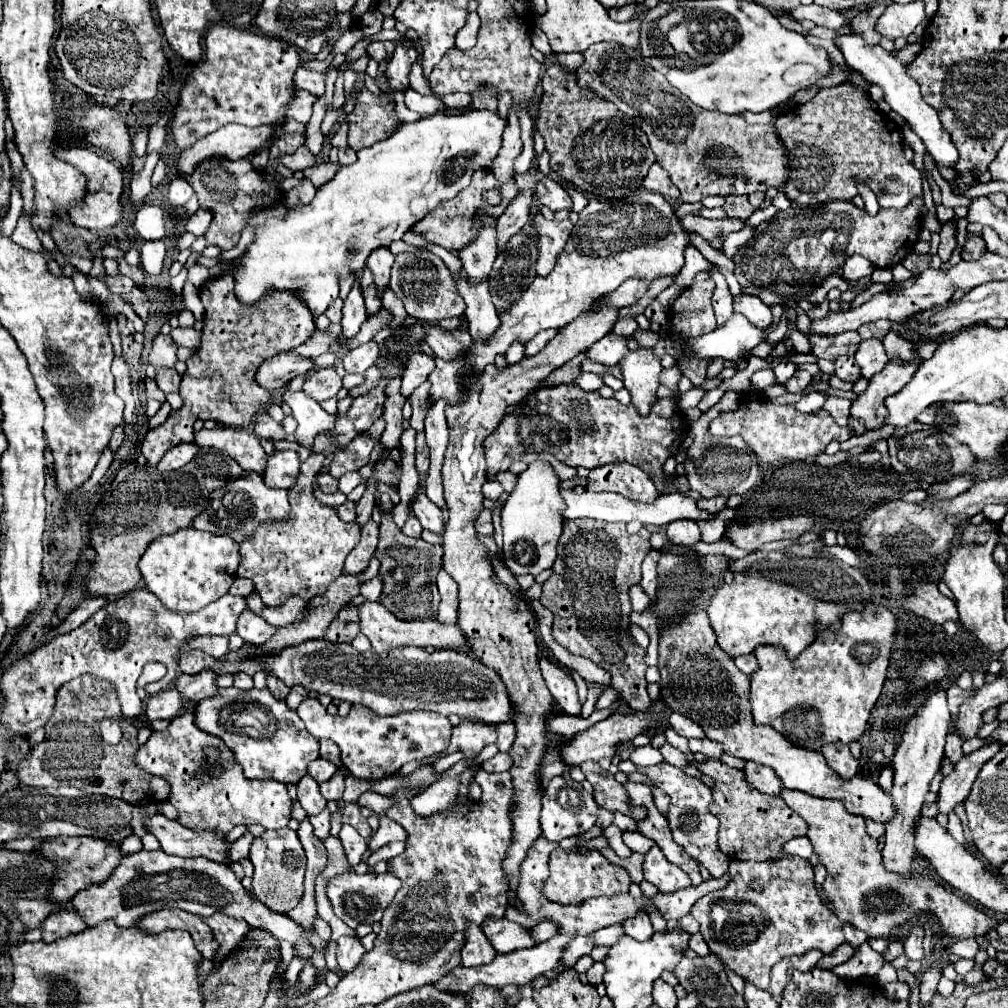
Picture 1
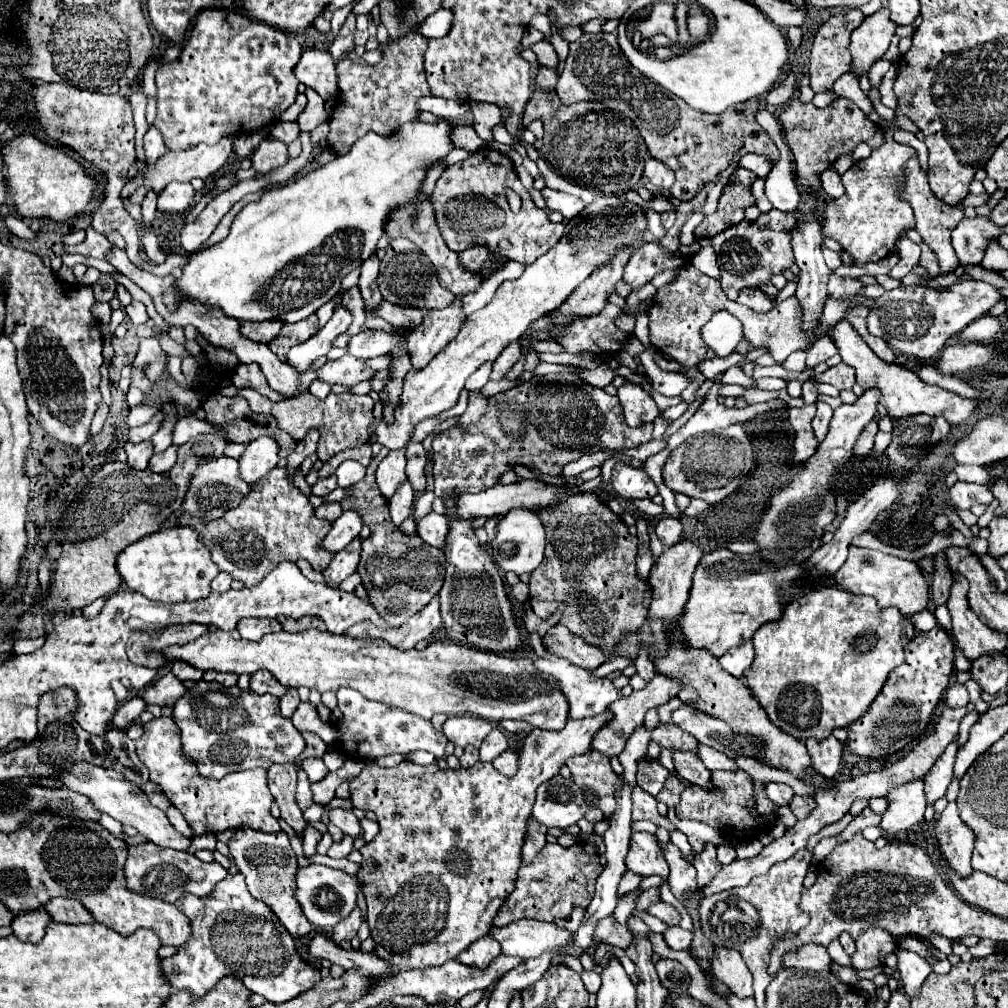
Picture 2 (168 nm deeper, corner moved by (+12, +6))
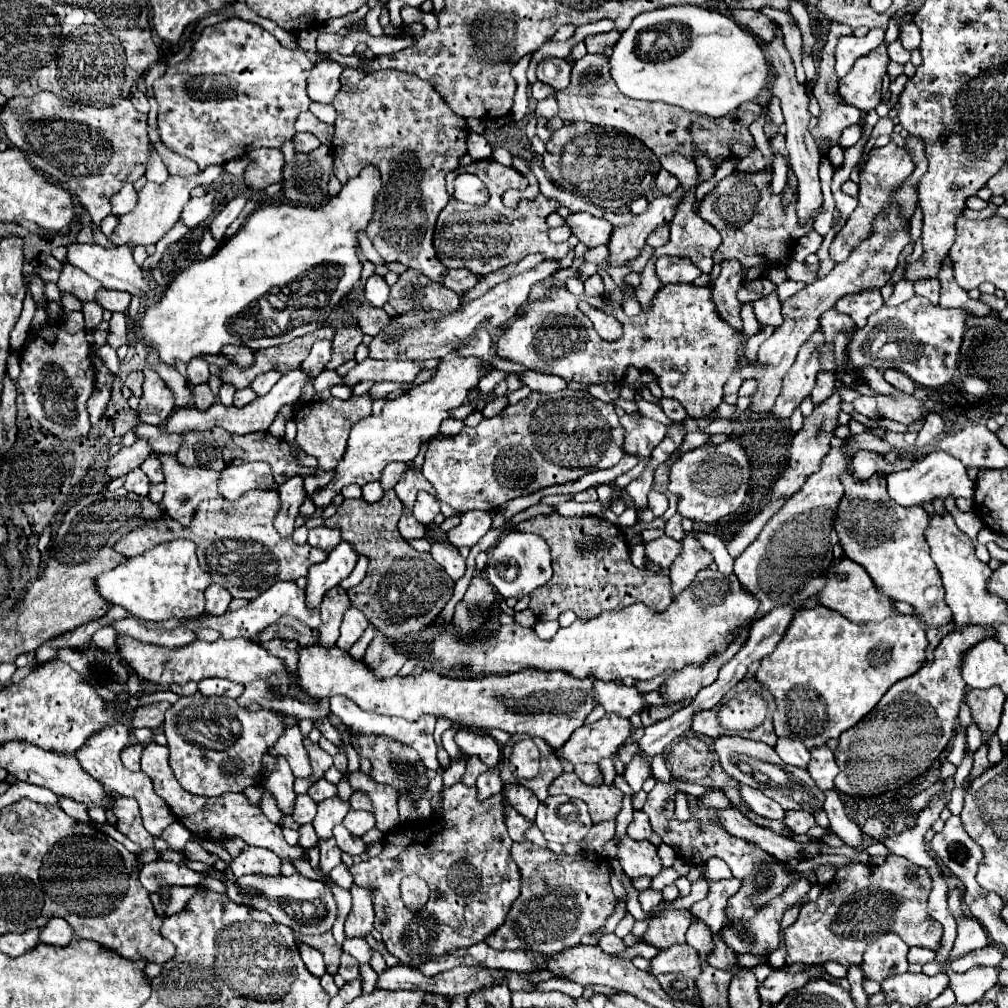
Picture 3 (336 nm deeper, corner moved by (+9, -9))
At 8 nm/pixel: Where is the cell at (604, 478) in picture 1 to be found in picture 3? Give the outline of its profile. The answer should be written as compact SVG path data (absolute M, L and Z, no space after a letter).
M650 491L648 493L648 509L656 515L656 517L660 517L666 509L668 509L668 499L666 499L666 495L662 495L662 493L658 493L658 491Z

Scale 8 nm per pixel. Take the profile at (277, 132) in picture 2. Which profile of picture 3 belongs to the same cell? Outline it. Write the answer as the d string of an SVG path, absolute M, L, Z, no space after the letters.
M296 133L292 137L292 145L294 145L296 153L306 153L306 151L316 149L320 145L320 141L312 133Z

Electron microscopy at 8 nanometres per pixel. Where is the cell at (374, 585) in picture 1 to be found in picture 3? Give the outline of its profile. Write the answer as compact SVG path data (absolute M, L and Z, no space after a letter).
M369 624L362 636L350 648L350 655L355 659L362 659L370 641L374 638L375 632L376 628L372 624Z

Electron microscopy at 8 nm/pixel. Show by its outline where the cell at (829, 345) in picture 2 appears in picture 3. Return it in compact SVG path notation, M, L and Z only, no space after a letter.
M820 371L820 373L818 373L818 377L816 377L816 387L814 387L814 391L810 393L814 405L822 403L826 397L832 395L834 381L836 381L836 375L830 375L830 371Z

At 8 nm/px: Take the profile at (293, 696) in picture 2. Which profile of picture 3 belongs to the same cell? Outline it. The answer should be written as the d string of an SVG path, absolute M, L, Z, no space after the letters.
M298 725L286 727L286 731L280 735L276 745L272 747L272 755L282 755L290 763L294 777L310 775L310 763L304 749L304 737Z

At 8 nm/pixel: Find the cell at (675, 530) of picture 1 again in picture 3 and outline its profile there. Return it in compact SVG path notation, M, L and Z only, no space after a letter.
M668 535L648 541L644 547L646 547L646 559L660 567L668 567L682 551L682 543L670 539Z

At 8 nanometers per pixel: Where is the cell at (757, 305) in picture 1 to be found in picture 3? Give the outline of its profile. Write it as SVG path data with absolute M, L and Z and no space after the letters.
M776 291L766 295L760 301L754 301L754 315L760 325L770 325L770 327L780 327L782 325L782 313L780 313L780 301Z

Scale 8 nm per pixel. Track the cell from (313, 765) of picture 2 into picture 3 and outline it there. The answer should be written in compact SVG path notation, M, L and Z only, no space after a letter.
M320 779L320 781L316 781L316 783L308 789L308 795L310 795L316 803L320 803L320 801L324 801L326 797L334 797L334 795L336 795L336 785L328 783L326 779Z

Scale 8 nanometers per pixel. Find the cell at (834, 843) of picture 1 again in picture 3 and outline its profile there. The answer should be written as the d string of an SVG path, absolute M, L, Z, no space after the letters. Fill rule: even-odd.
M890 855L886 863L882 865L864 865L854 863L854 867L844 867L836 873L832 885L826 885L816 901L816 909L800 909L798 919L784 929L784 943L786 943L786 965L794 963L826 963L836 961L842 965L848 963L862 963L862 955L870 939L876 939L884 933L896 933L904 939L910 947L928 947L932 951L940 951L942 941L942 925L934 919L930 919L926 903L932 889L932 877L928 871L920 865L914 865L912 861ZM914 873L914 879L908 875Z

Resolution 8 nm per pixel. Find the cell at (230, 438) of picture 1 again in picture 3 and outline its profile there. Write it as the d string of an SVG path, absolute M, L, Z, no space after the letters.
M140 423L136 427L136 435L146 437L148 443L152 445L152 451L162 455L176 455L178 447L182 445L182 435L170 435L162 427L152 427L146 423Z

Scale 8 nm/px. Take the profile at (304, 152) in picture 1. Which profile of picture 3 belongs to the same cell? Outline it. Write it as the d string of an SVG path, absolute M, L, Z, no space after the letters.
M254 149L248 153L250 163L246 167L244 179L250 189L264 189L272 183L282 181L284 155L280 149Z

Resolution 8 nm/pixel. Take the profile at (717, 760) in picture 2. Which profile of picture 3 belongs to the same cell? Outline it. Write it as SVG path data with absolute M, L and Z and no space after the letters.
M738 785L738 793L740 793L740 797L742 797L742 801L754 811L754 813L758 813L758 815L762 815L762 817L766 817L766 819L778 819L778 821L782 821L784 819L784 809L778 805L778 803L774 803L772 799L768 799L760 789L754 789L754 787L750 787L750 785Z

